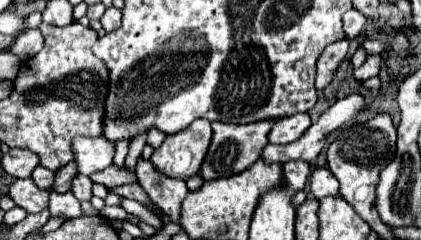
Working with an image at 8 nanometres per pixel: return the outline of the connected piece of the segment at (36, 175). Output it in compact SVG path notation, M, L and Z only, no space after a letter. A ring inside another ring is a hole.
M39 165L39 167L33 171L31 179L33 179L33 181L39 185L39 189L51 191L51 185L53 185L53 181L55 181L55 173L53 173L51 169L47 169L47 167Z

